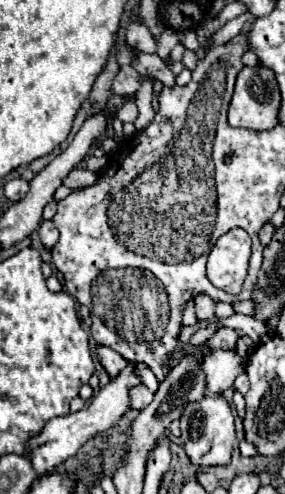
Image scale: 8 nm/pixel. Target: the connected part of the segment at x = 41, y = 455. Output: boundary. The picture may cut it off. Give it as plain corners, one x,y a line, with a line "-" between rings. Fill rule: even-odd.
130,362
128,368
124,368
114,380
110,380
108,386
100,388
98,394
94,394
94,398
90,400
90,404
76,412
76,414
68,414
62,418
52,418
44,430
34,436
28,444
30,444
30,462
34,466
34,470
42,476
44,472
54,470
58,464
66,462
70,456
74,456
82,444
86,444
86,440
94,438
96,434
100,434
102,430
112,428
128,410
130,410
130,390
136,388
136,384
142,384
140,376
138,376
138,368
136,362

